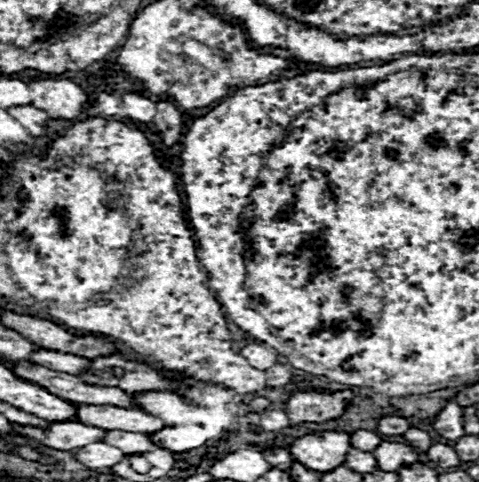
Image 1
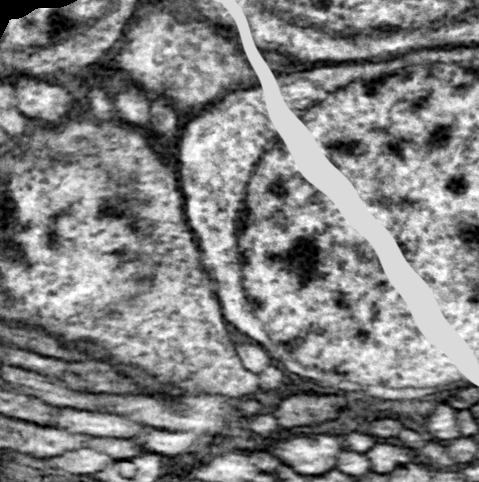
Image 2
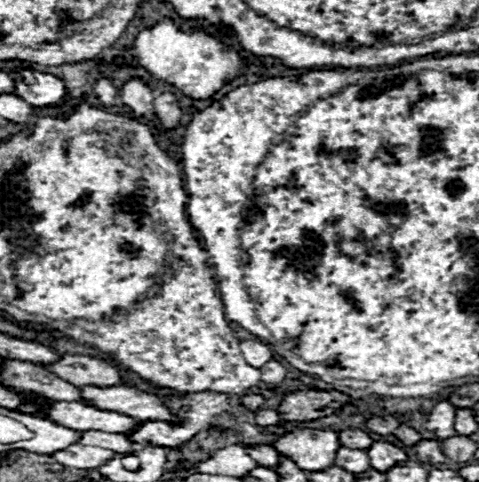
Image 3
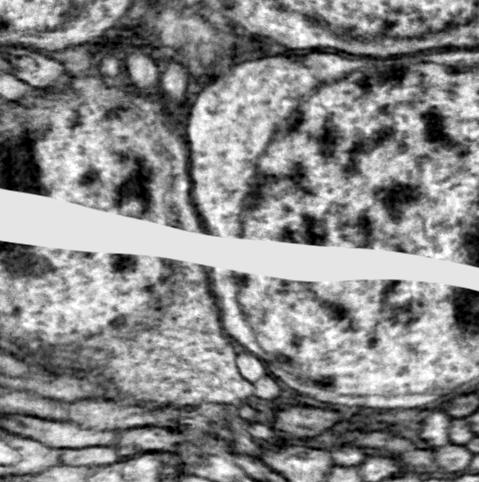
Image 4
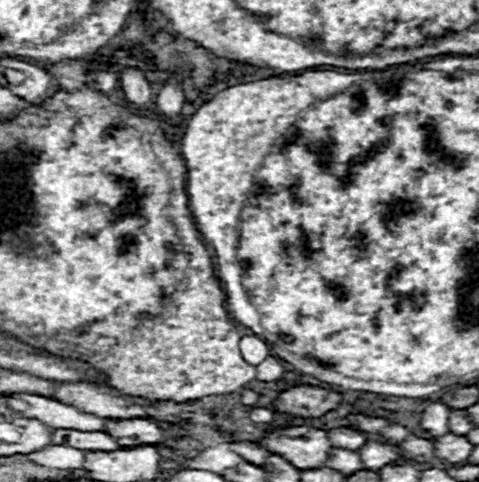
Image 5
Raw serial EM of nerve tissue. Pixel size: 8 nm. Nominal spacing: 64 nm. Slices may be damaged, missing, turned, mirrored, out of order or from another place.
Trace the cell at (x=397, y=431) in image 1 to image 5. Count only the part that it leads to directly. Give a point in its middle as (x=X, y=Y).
(x=371, y=426)

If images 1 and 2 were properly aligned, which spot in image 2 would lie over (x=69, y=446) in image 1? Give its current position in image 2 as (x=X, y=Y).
(x=62, y=451)

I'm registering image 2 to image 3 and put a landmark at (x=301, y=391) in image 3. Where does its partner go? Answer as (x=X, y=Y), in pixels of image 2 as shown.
(x=295, y=395)

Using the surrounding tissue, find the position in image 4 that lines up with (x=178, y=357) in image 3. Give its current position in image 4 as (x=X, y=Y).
(x=176, y=366)

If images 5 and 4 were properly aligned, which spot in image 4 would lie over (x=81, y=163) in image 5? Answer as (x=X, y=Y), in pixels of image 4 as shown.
(x=86, y=141)

